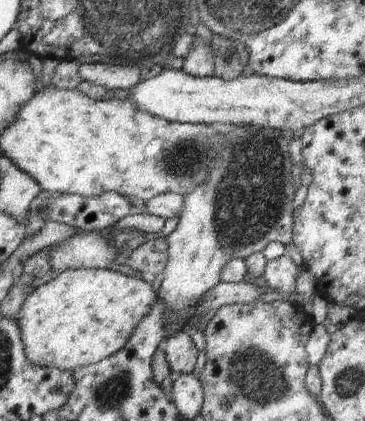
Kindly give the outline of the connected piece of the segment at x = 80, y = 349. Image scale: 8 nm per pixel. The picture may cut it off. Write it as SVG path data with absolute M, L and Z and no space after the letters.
M75 269L59 272L59 275L33 289L27 295L17 315L19 335L25 357L39 367L53 367L72 373L76 368L99 363L117 353L127 343L133 327L149 313L158 295L153 291L150 279L128 277L111 269Z

